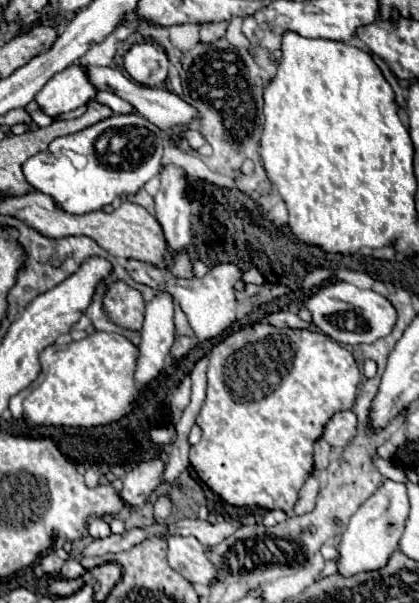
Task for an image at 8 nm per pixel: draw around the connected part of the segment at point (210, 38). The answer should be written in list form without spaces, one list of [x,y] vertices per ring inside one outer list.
[[[217,22],[217,24],[203,24],[201,26],[201,42],[215,42],[219,38],[225,36],[225,30],[227,30],[227,22]]]

